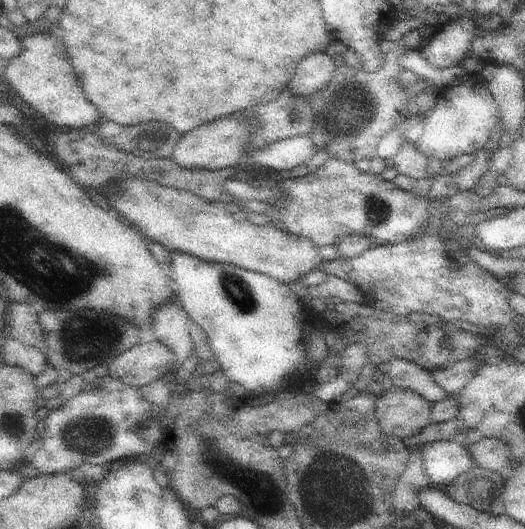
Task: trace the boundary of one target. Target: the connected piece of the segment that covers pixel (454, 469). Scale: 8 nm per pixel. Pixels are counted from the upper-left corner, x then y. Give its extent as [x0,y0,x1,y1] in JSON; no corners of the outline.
[422,440,476,486]

